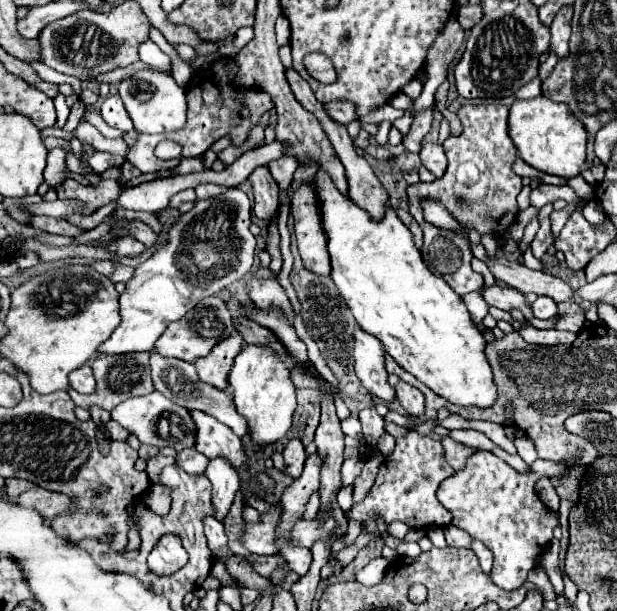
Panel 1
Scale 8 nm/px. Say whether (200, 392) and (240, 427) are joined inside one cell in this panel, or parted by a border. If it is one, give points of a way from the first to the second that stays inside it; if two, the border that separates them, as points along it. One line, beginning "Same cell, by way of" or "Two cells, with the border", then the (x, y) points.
Same cell, by way of (222, 404)

